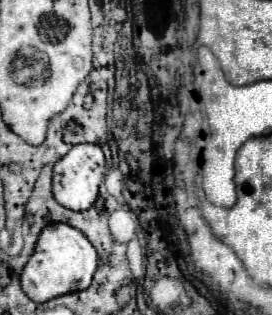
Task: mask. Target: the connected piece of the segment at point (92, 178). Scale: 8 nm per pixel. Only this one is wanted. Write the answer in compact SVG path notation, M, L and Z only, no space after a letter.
M77 144L73 146L53 168L53 196L69 210L87 210L99 196L99 184L105 176L105 156L97 144Z

